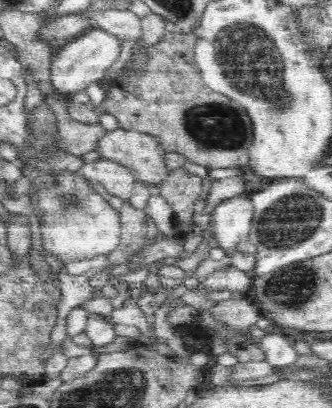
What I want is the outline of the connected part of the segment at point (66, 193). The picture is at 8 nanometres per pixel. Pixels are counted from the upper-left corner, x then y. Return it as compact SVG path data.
M64 171L51 175L56 177L51 188L33 186L28 190L38 199L36 204L32 204L32 208L40 223L40 238L44 250L63 265L70 261L107 256L116 251L121 244L121 232L124 230L120 212L114 210L79 172Z

